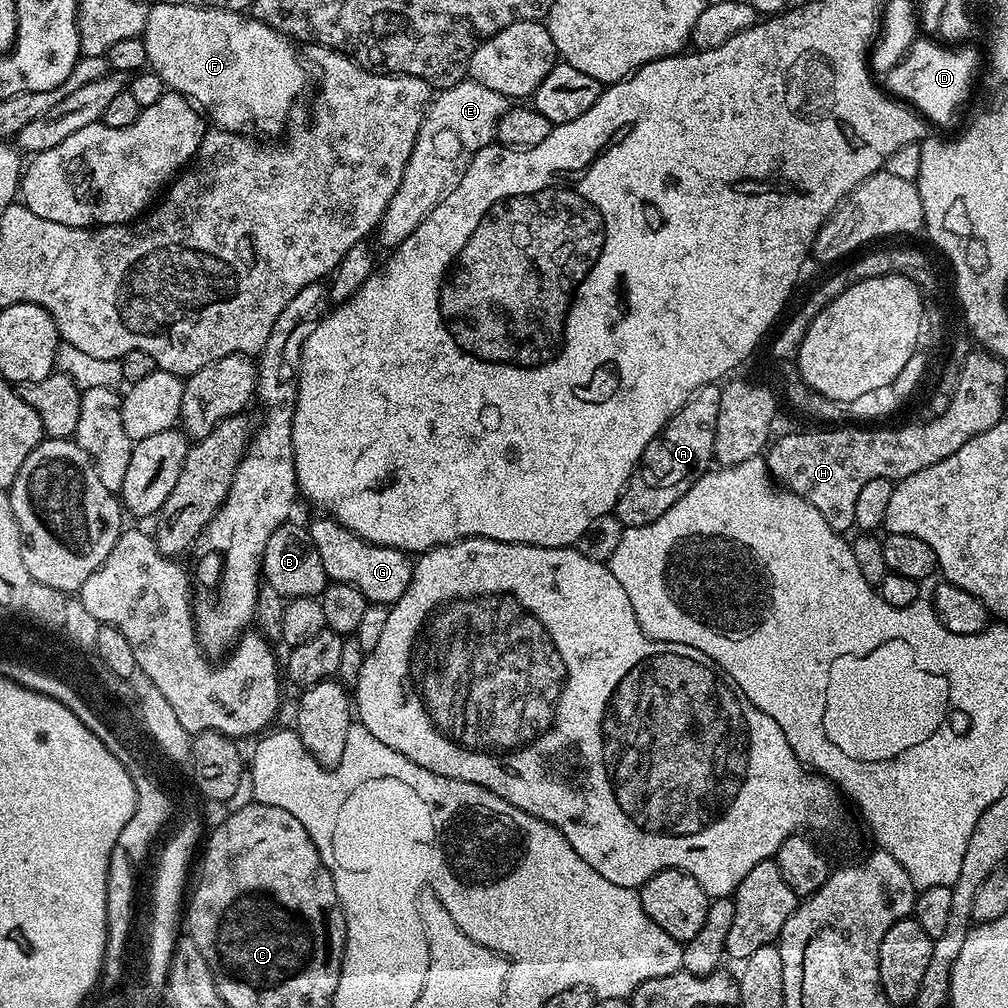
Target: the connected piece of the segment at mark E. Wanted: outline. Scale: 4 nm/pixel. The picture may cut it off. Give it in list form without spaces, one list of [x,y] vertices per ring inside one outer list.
[[[467,78],[435,93],[418,130],[410,160],[406,162],[402,182],[380,219],[378,237],[382,247],[394,250],[403,240],[410,238],[410,234],[414,234],[416,227],[444,199],[449,187],[459,181],[478,149],[496,140],[500,115],[509,107],[509,97],[486,90],[486,86],[478,86],[478,82]]]

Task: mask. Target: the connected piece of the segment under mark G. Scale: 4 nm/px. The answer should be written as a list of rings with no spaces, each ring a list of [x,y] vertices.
[[[327,514],[317,517],[313,524],[307,525],[307,529],[318,550],[318,558],[322,558],[322,570],[326,570],[329,581],[358,586],[369,604],[391,606],[398,598],[402,598],[402,594],[406,594],[406,586],[410,586],[412,581],[414,563],[409,553],[381,544],[371,544]]]

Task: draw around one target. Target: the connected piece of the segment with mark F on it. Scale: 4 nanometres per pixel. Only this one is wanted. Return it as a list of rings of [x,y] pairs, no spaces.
[[[190,2],[184,4],[156,4],[148,8],[148,21],[144,27],[142,37],[146,46],[148,63],[151,71],[157,72],[162,78],[165,89],[173,92],[179,92],[180,95],[188,97],[193,104],[206,110],[206,116],[209,121],[212,120],[217,129],[225,132],[243,133],[247,124],[253,124],[260,132],[280,132],[284,128],[284,123],[288,120],[288,115],[292,112],[292,100],[296,100],[304,92],[304,87],[308,84],[308,72],[305,61],[296,57],[293,41],[283,36],[280,32],[274,31],[270,26],[266,26],[262,21],[257,20],[251,14],[244,12],[227,12],[224,8],[196,8]]]

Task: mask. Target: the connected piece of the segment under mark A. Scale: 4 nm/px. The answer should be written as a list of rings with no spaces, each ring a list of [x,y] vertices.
[[[719,383],[694,390],[688,401],[670,417],[667,426],[648,443],[614,509],[614,514],[625,528],[646,526],[662,518],[662,514],[666,514],[666,510],[670,510],[670,506],[674,506],[674,502],[694,486],[697,478],[709,471],[714,460],[712,451],[718,426],[720,390]]]

